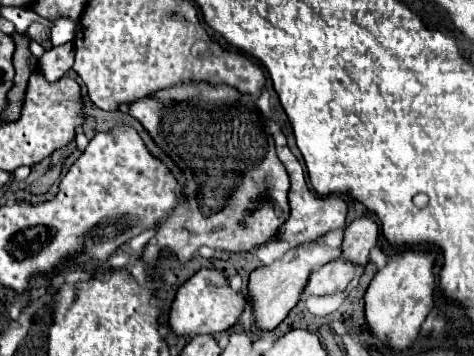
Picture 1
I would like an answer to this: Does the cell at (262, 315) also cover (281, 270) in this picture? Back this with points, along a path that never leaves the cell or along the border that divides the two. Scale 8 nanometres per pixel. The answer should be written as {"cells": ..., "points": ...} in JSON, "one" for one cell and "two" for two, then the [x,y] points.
{"cells":"one","points":[[264,309]]}

